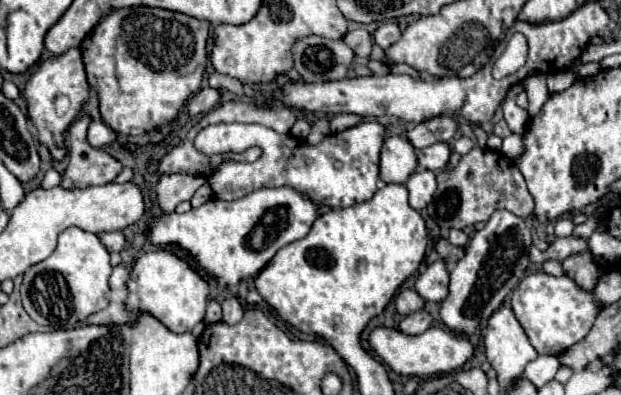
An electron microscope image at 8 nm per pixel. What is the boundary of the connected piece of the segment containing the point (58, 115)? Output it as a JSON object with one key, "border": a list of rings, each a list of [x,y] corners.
{"border":[[[70,49],[58,57],[50,57],[42,61],[26,83],[24,97],[28,103],[28,117],[38,129],[38,141],[50,149],[54,161],[60,161],[66,153],[62,131],[66,131],[68,125],[80,115],[82,107],[88,101],[88,91],[90,87],[86,81],[84,63],[78,49]]]}

